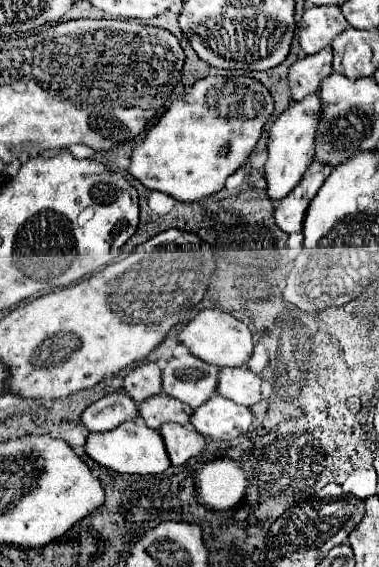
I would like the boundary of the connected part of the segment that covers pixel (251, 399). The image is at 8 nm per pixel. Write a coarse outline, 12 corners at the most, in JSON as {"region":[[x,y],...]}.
{"region":[[223,367],[217,393],[239,403],[261,401],[261,377]]}

